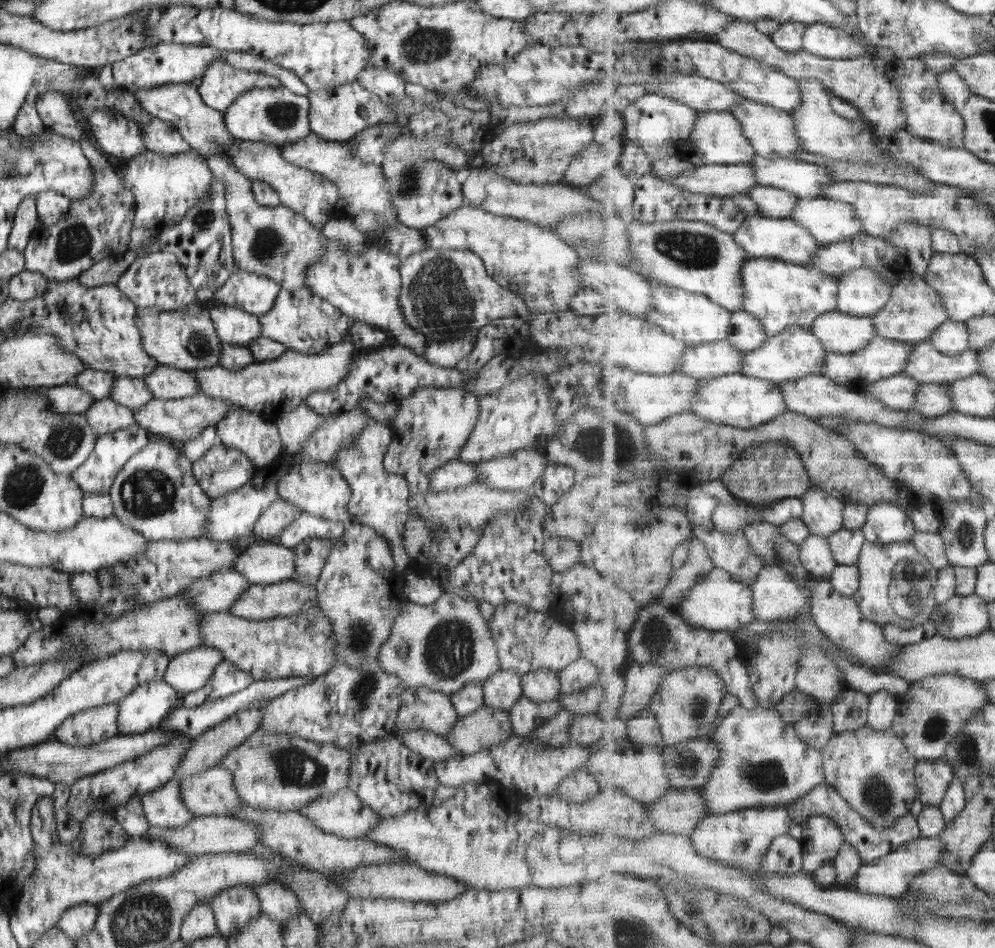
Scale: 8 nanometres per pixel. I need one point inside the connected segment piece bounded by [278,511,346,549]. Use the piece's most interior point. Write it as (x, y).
(305, 526)

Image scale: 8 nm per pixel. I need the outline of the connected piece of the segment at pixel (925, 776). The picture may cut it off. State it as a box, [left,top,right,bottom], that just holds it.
[917,760,958,806]

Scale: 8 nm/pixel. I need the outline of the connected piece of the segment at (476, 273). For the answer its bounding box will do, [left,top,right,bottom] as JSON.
[400,250,530,342]

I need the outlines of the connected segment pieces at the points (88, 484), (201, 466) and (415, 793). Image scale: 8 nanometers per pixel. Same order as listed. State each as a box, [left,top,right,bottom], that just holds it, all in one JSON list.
[[71,424,147,494],[192,440,258,499],[347,732,438,817]]

